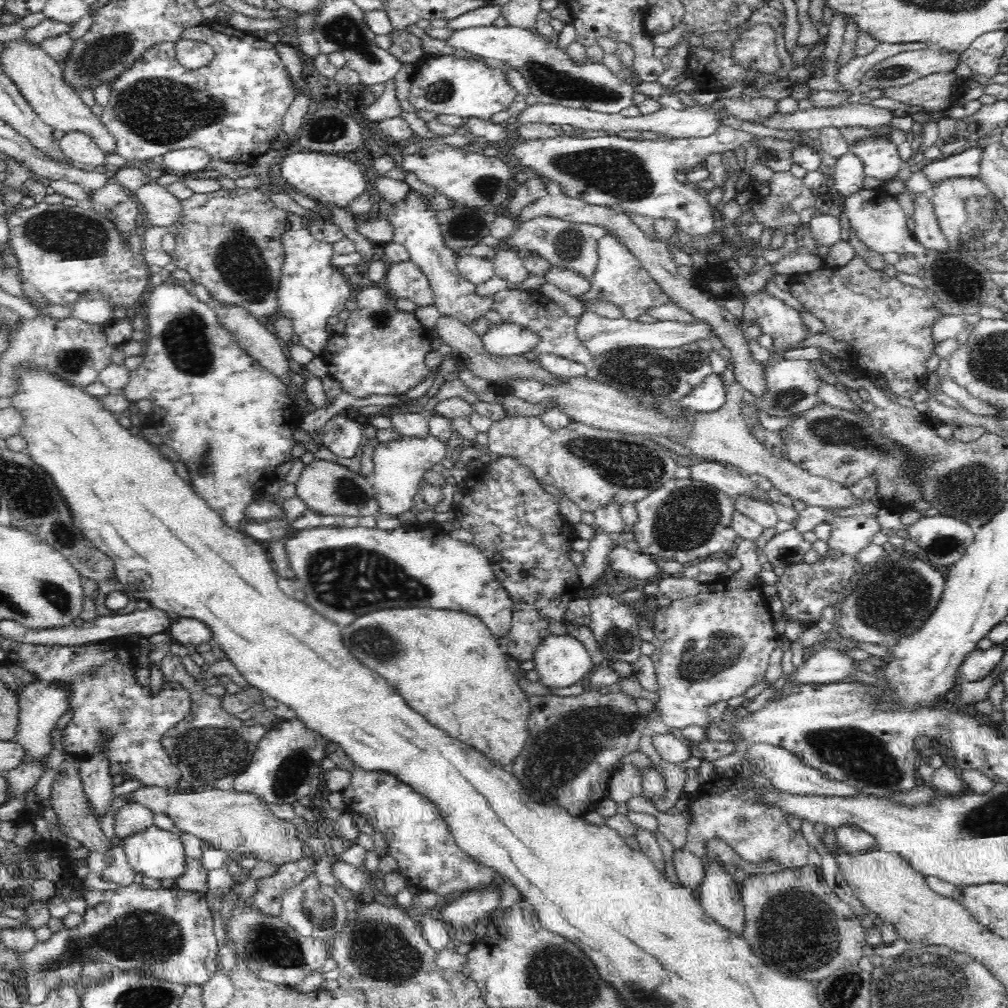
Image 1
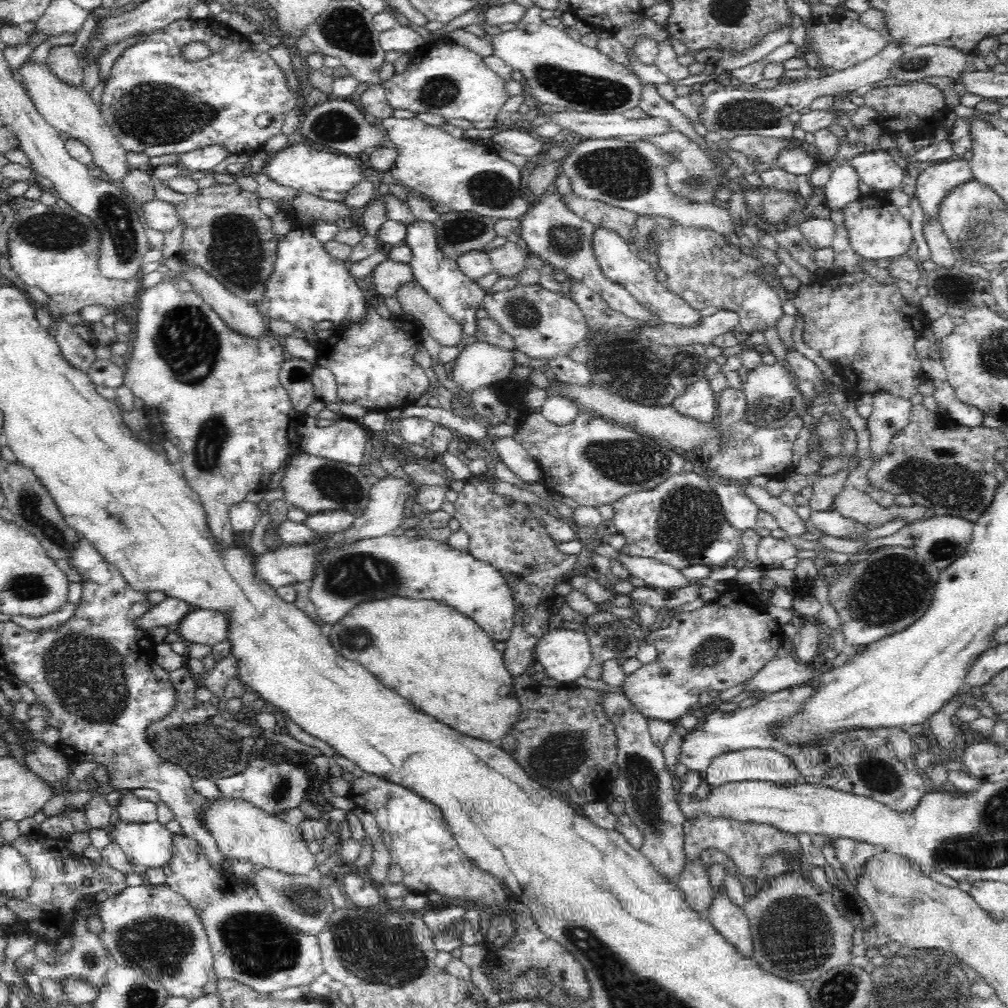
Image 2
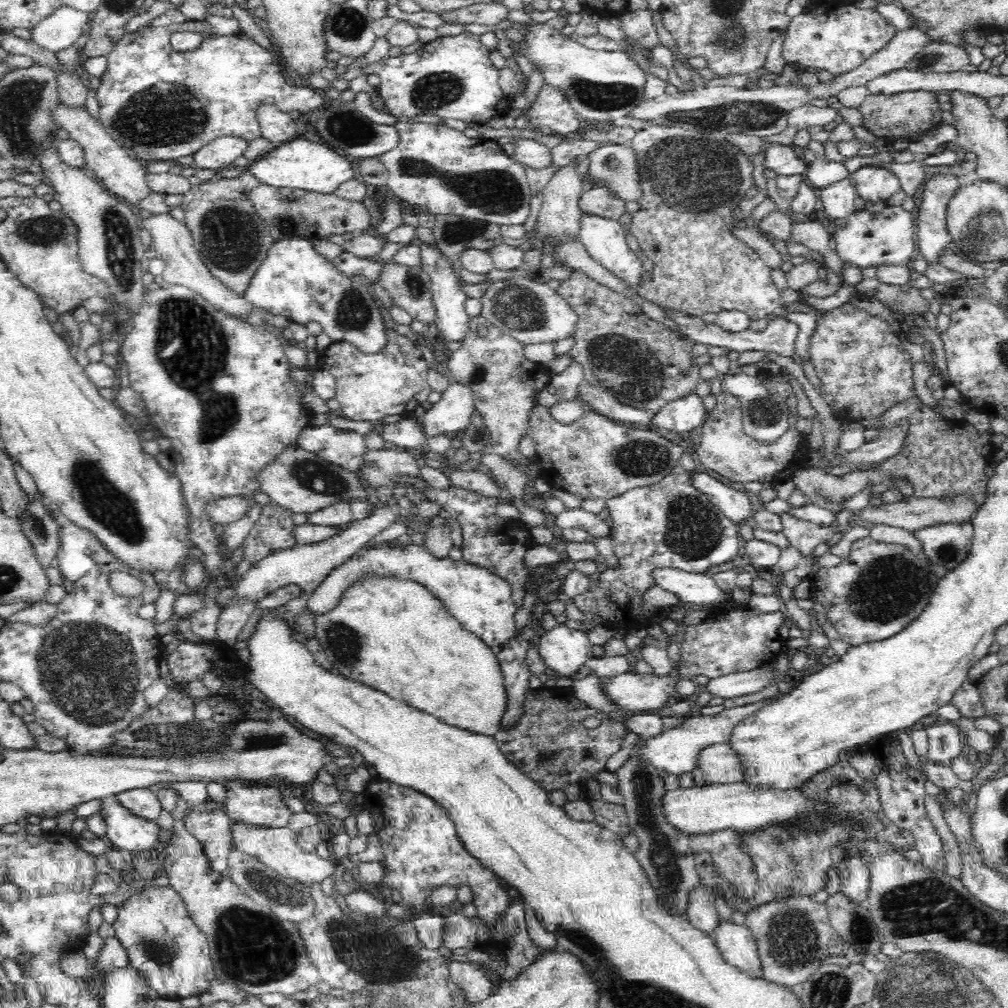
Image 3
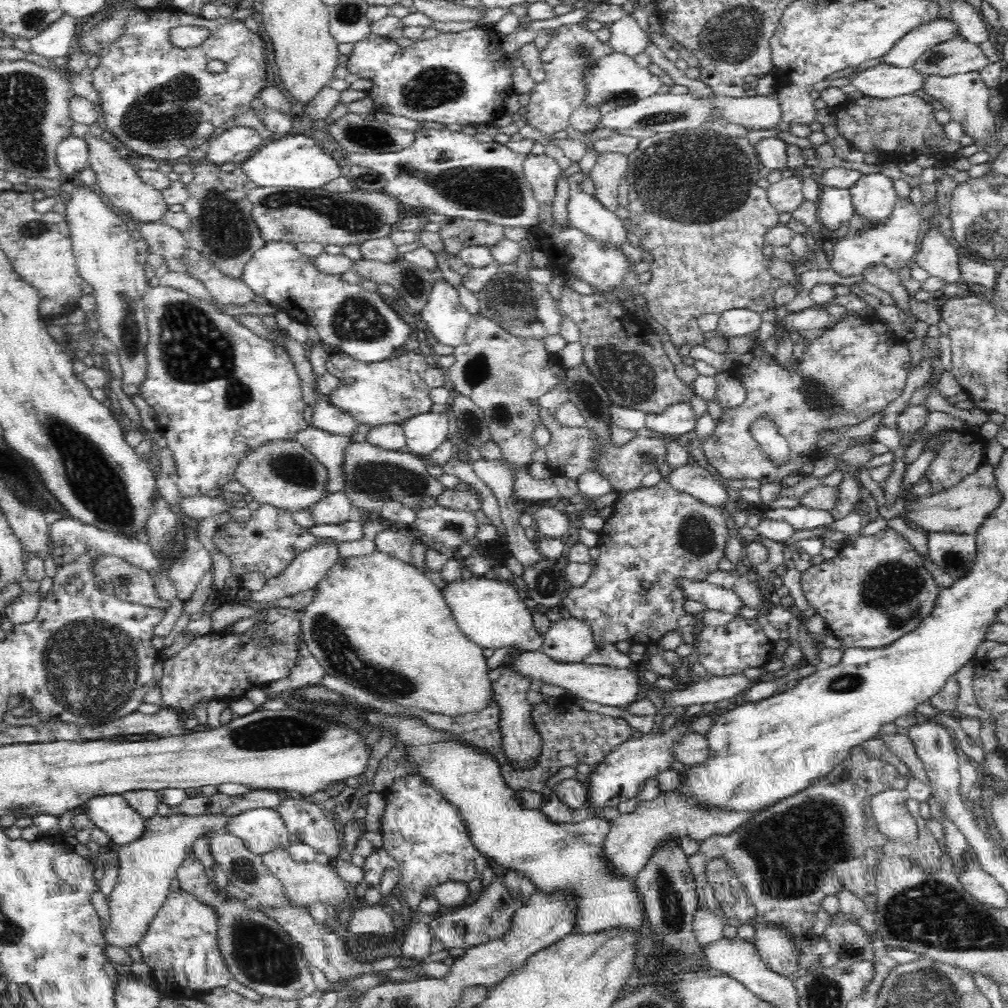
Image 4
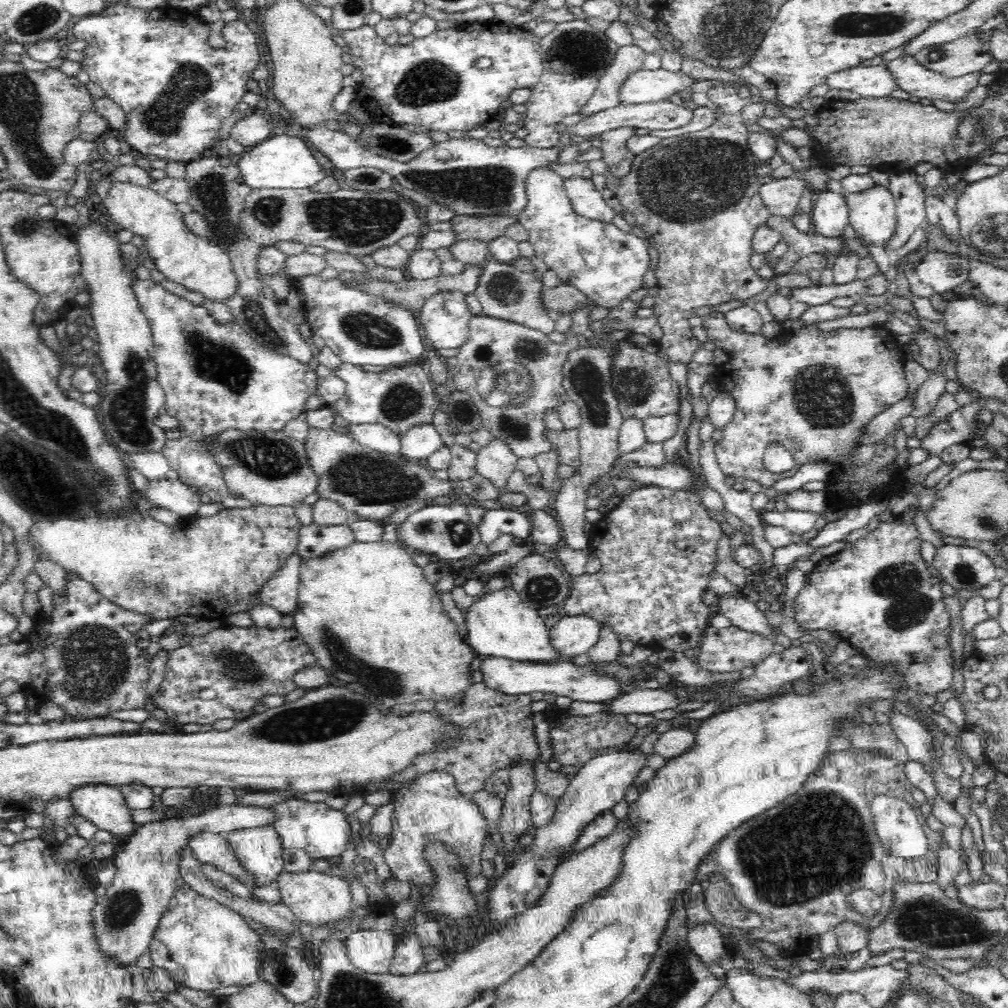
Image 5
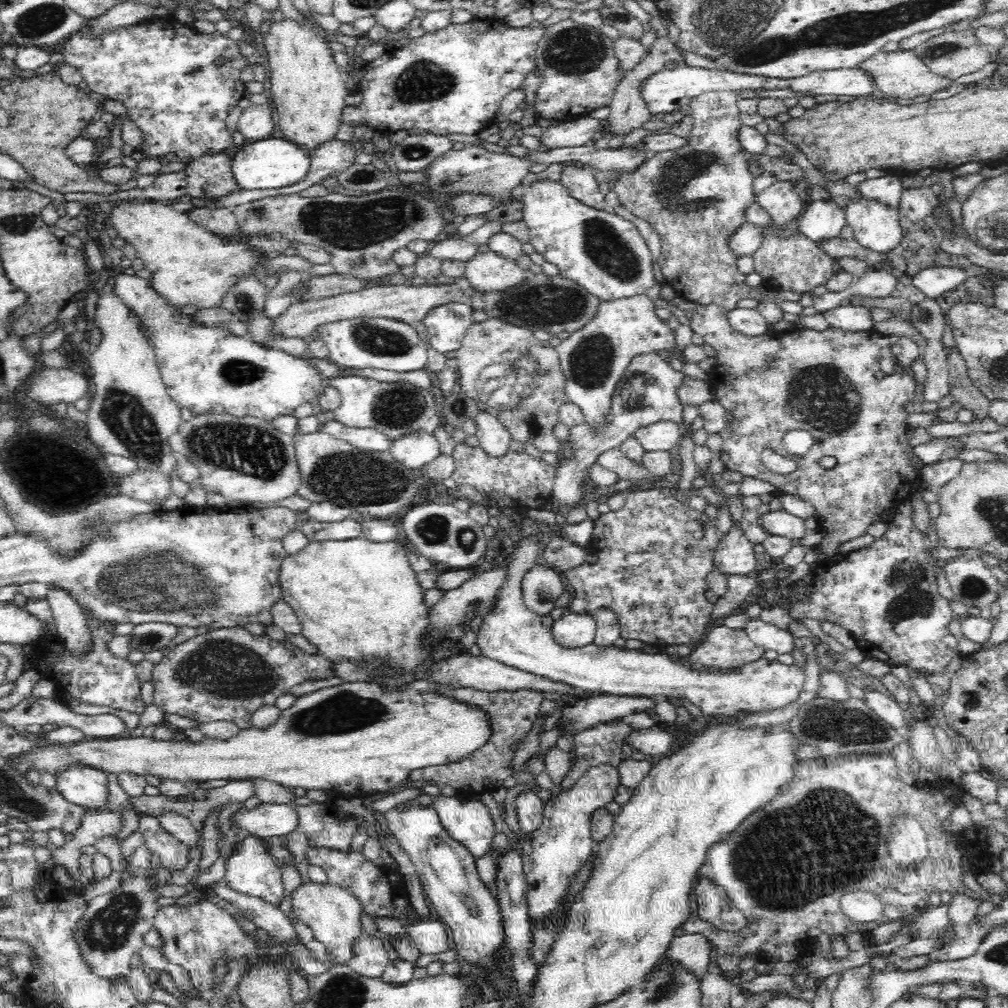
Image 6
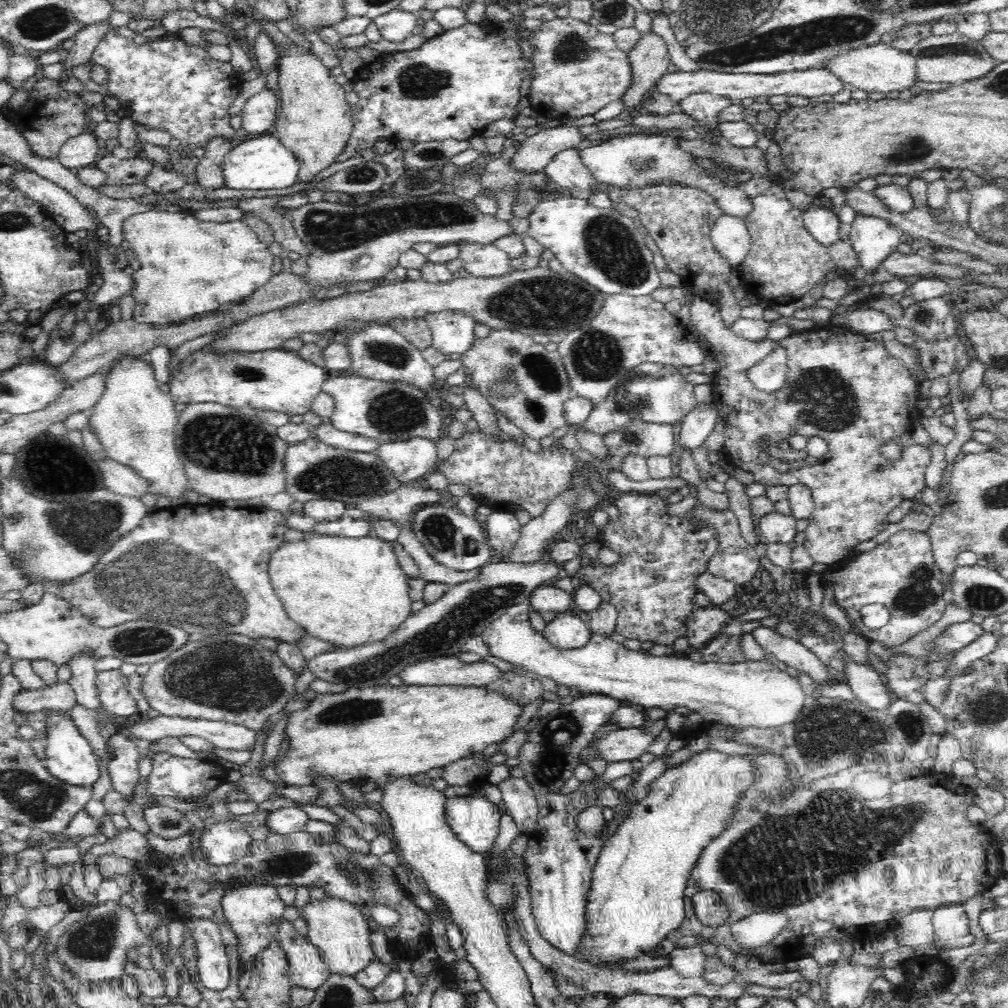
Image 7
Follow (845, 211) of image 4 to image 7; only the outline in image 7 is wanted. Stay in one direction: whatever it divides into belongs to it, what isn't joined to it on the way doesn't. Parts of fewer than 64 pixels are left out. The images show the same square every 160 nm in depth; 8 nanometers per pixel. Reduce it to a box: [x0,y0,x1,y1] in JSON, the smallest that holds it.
[803,205,840,247]

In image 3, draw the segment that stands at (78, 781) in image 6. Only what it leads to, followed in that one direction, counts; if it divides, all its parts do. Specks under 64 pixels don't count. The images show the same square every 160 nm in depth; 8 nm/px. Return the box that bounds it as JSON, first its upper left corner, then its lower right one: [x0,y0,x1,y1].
[99,797,159,851]

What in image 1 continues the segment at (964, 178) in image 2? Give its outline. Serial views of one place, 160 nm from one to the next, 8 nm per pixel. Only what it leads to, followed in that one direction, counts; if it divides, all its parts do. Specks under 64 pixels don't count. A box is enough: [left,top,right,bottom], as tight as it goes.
[922,146,982,189]

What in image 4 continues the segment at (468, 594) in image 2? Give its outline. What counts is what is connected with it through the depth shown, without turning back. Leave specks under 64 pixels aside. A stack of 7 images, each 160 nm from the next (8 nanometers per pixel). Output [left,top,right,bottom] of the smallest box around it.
[443,575,544,655]

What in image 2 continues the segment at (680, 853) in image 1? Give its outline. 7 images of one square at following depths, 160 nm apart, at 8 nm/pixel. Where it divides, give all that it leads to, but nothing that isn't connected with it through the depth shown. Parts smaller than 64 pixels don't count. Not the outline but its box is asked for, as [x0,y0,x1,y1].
[676,860,715,920]

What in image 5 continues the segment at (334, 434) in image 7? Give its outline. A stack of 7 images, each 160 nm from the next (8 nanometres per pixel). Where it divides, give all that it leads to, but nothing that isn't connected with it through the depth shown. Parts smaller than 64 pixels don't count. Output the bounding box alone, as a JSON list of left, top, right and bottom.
[346,424,400,454]

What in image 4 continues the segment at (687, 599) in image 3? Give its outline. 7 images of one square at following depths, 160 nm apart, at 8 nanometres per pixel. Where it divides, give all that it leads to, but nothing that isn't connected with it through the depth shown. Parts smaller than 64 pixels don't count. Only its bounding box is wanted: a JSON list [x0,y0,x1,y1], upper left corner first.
[680,578,744,618]

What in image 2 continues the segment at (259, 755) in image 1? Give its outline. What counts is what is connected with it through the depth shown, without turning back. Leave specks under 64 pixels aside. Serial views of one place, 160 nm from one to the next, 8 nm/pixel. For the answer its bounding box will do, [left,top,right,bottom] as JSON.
[215,754,309,816]

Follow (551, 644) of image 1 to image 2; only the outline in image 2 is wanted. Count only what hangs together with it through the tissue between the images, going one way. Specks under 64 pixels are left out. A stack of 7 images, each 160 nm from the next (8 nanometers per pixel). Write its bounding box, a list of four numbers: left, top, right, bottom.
[535,629,592,685]

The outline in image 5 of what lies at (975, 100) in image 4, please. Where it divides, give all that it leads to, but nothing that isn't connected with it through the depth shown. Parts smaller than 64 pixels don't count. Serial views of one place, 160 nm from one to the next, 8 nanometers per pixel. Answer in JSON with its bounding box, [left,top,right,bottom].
[883,53,981,106]

